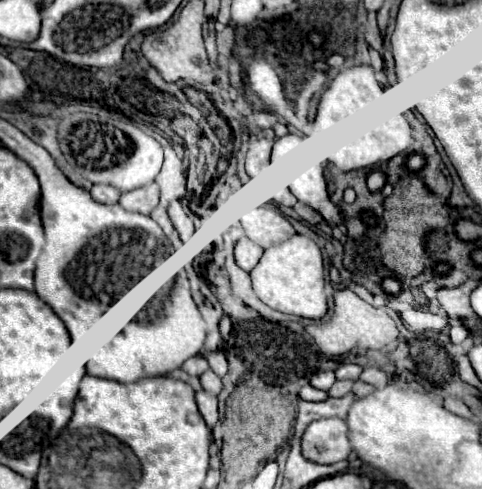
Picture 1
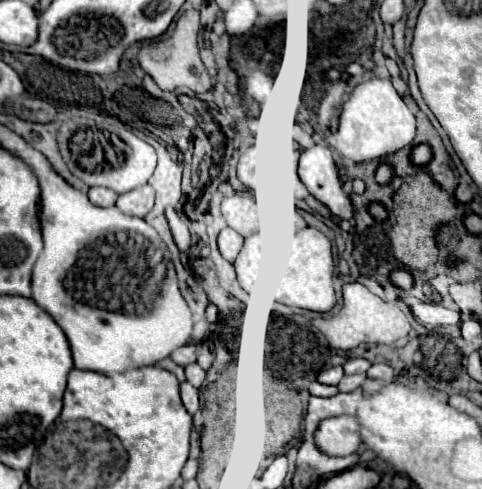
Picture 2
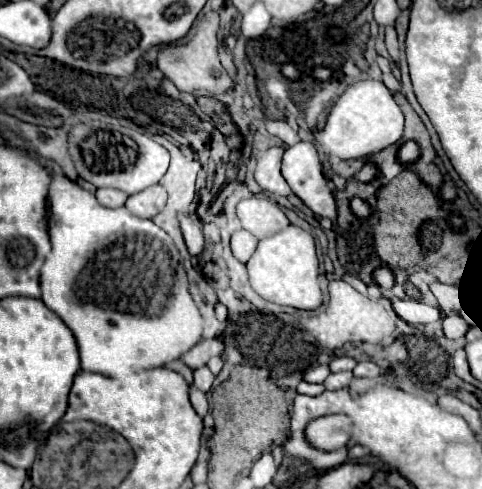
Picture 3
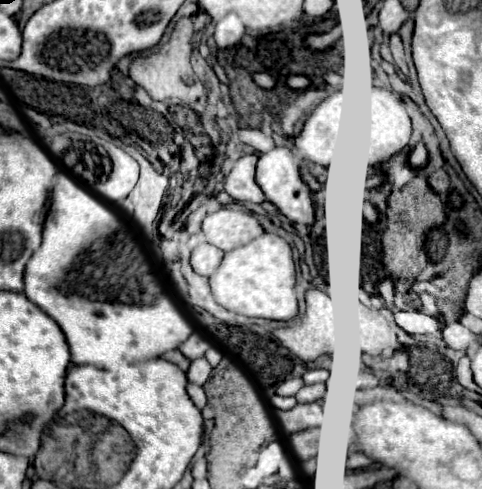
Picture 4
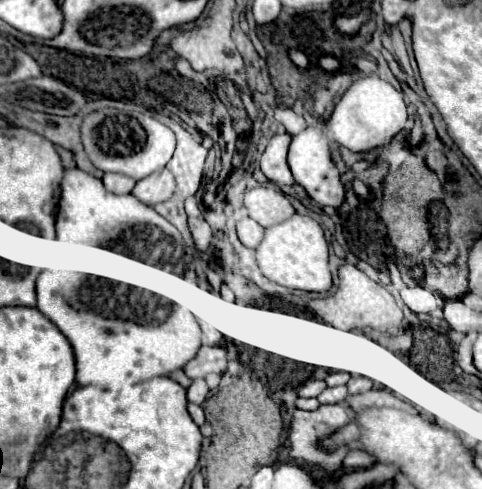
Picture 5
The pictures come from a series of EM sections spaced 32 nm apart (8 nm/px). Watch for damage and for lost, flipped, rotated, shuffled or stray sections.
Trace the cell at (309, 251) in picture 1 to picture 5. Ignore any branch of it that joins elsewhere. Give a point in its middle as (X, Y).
(294, 254)

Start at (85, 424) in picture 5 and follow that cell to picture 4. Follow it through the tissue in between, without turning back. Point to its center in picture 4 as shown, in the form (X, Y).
(150, 403)

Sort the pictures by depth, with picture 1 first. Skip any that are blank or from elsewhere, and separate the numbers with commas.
1, 2, 3, 4, 5

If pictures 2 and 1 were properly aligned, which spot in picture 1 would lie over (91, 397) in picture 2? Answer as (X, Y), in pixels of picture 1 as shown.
(103, 406)

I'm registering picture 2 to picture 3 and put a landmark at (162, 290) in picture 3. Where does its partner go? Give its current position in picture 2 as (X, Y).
(154, 289)

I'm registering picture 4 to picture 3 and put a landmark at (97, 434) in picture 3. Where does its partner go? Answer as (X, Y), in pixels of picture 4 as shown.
(99, 425)

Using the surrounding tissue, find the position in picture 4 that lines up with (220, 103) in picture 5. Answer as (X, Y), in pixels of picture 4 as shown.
(182, 131)

